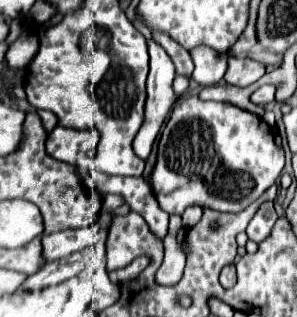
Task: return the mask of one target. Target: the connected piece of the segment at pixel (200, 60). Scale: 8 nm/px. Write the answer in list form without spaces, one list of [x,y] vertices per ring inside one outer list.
[[[198,45],[190,51],[194,61],[192,79],[198,85],[216,85],[228,69],[228,53],[216,53],[208,45]]]

